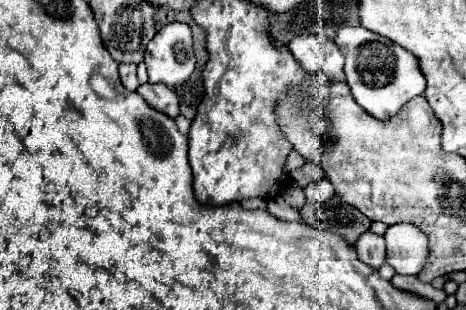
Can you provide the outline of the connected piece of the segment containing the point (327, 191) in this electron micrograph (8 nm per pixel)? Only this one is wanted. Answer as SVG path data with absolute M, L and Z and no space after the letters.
M320 179L316 183L310 183L306 189L306 203L324 203L334 197L334 187L328 179Z

